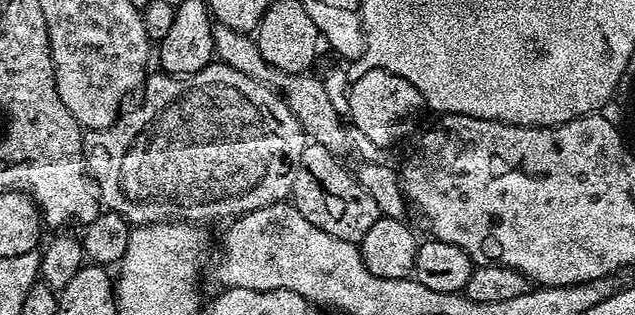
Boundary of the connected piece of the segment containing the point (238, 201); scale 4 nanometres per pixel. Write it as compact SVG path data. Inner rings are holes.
M212 61L208 67L201 69L195 75L185 75L180 77L178 75L169 75L166 73L158 74L159 75L153 75L153 73L151 73L146 76L146 82L141 88L141 96L143 95L143 100L140 101L139 107L133 108L129 113L127 111L126 113L120 114L118 119L115 120L115 123L109 125L103 130L84 130L83 132L83 156L87 162L87 170L97 188L97 194L101 200L102 206L106 208L108 212L119 214L124 218L126 223L134 225L135 227L147 227L151 223L177 223L180 221L190 223L192 225L204 225L203 223L209 222L210 219L227 219L226 221L234 220L238 216L247 215L251 211L261 209L265 205L284 202L284 200L290 196L291 186L293 185L293 168L295 164L299 162L301 153L306 149L309 140L305 132L301 129L301 125L297 121L297 117L293 117L293 113L289 109L286 99L284 99L278 91L273 91L270 87L264 85L264 83L258 83L253 77L249 77L245 73L237 73L237 69L233 69L229 65L225 65L218 61Z

